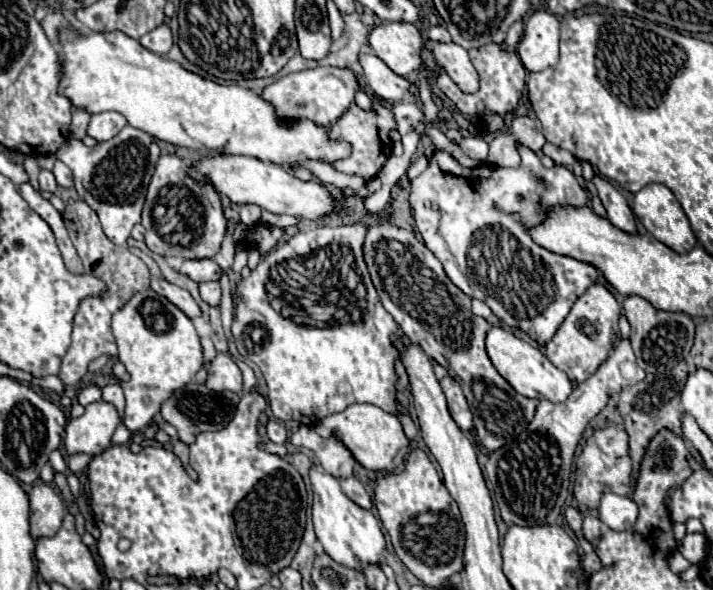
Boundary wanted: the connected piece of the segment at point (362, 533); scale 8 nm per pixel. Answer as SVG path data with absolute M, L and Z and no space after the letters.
M311 469L311 483L313 483L313 525L319 543L323 545L325 553L339 565L355 569L355 571L365 571L369 563L377 563L379 567L387 563L385 557L385 535L381 531L379 519L367 511L361 509L357 503L353 503L339 487L339 481L321 471L321 469Z

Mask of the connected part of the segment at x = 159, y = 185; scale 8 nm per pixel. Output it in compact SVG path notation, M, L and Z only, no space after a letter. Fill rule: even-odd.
M161 155L149 183L143 207L145 243L153 253L163 257L183 255L185 259L211 259L219 253L225 235L225 215L221 195L213 185L191 179L189 165L175 155Z

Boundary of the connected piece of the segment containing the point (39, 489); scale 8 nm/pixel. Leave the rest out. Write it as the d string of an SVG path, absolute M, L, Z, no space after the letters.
M41 483L35 485L29 491L29 503L31 503L31 535L33 539L39 537L53 537L59 527L61 521L65 517L65 505L57 493L57 489L53 485Z

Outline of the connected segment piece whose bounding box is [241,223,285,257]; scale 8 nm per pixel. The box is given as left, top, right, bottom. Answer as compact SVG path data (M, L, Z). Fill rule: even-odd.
M257 223L253 227L247 227L245 239L243 239L241 245L257 249L261 253L261 257L263 257L263 255L267 255L279 243L283 233L285 233L285 229L271 227L271 225L265 225L265 223Z

